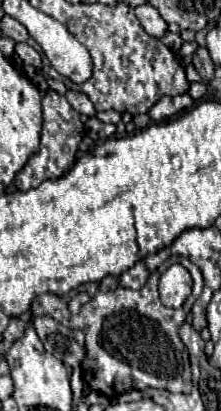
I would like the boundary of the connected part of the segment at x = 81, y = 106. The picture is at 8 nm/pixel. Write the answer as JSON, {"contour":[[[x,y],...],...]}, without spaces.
{"contour":[[[67,90],[67,94],[65,94],[65,98],[67,98],[67,102],[79,112],[79,114],[85,114],[88,117],[94,117],[97,113],[95,108],[93,108],[93,104],[91,104],[91,100],[83,94],[83,92],[75,92],[75,90]]]}

